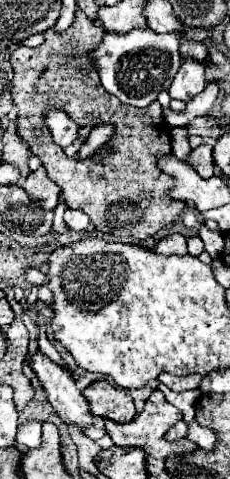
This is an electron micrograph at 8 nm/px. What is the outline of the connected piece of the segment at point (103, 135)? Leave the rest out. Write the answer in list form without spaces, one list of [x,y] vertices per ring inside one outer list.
[[[104,124],[104,126],[96,126],[96,128],[92,128],[90,138],[88,138],[88,140],[86,140],[86,144],[82,146],[82,150],[78,152],[78,158],[94,156],[94,152],[110,140],[112,132],[114,132],[114,126],[112,126],[112,124]]]

